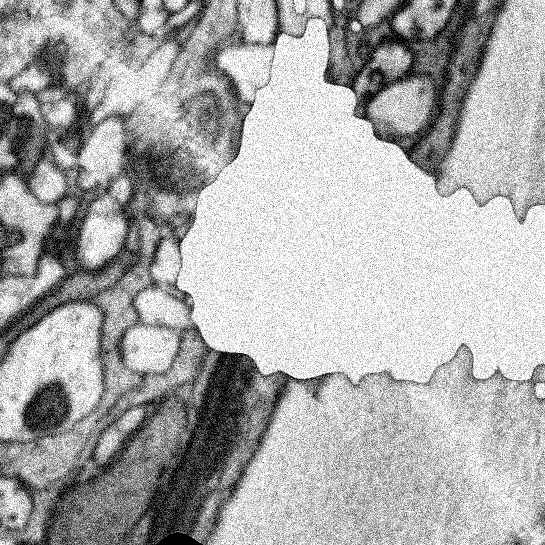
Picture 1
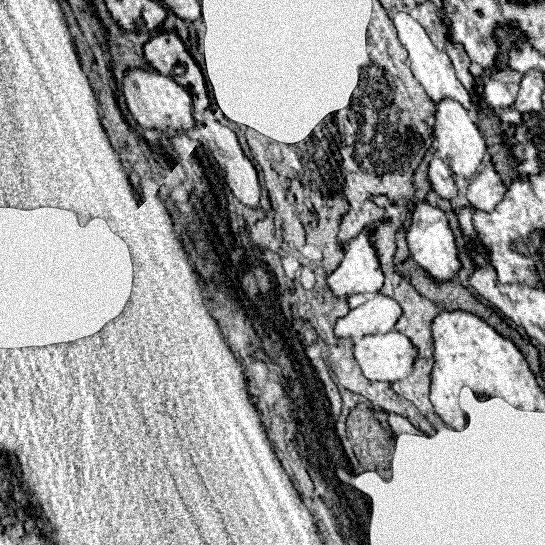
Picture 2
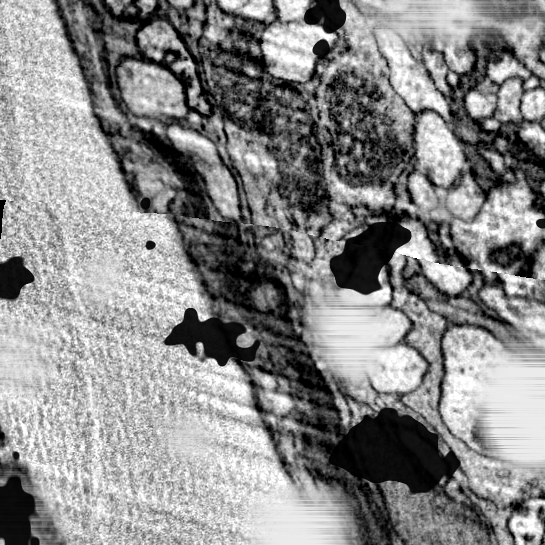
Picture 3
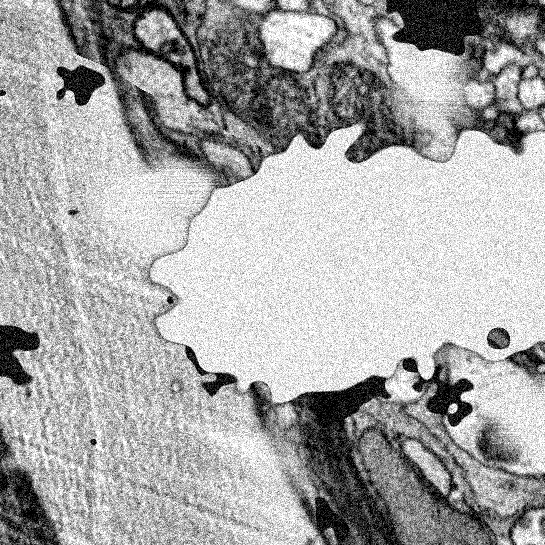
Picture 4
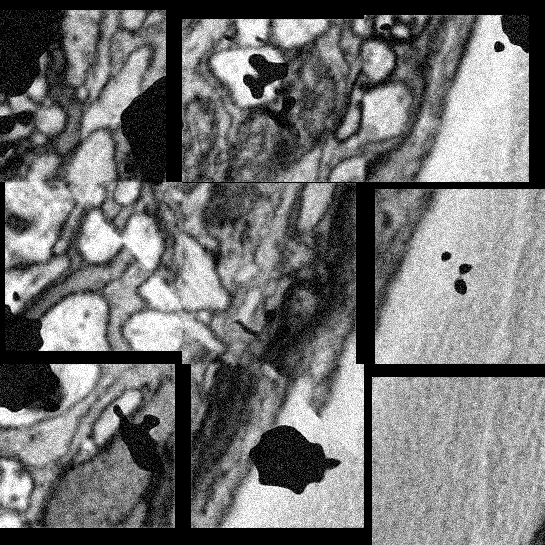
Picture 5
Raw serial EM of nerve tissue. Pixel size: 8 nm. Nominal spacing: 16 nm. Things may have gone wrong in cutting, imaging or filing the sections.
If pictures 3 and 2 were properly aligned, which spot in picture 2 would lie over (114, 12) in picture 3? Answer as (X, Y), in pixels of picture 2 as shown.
(122, 25)

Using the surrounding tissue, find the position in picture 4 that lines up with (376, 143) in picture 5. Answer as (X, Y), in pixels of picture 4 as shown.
(187, 136)

